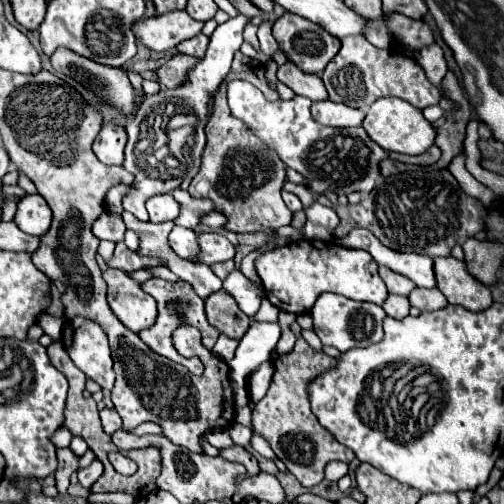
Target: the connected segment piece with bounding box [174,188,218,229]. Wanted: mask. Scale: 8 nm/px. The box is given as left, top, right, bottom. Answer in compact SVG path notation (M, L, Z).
M176 188L174 190L174 195L176 195L178 203L182 205L180 215L174 220L174 224L177 226L186 227L186 229L194 229L206 213L218 211L218 209L214 207L214 201L194 199L187 190Z

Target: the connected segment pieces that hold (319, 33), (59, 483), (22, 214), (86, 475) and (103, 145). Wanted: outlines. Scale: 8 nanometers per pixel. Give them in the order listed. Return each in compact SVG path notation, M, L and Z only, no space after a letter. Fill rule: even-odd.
M284 13L274 21L274 39L286 57L304 73L320 75L328 61L340 51L338 37L332 37L320 25L292 13Z
M66 447L58 449L58 469L56 469L56 489L60 493L66 493L71 475L77 471L78 457Z
M26 195L18 203L18 211L16 211L14 221L24 233L42 237L50 229L52 211L40 195Z
M92 461L92 465L90 467L86 467L86 469L82 469L82 471L78 471L78 479L80 479L80 485L82 487L86 487L86 489L90 489L92 485L94 485L94 481L98 479L102 475L102 465L100 465L100 461Z
M106 123L94 141L94 153L106 165L122 165L124 147L126 147L126 129L120 123Z

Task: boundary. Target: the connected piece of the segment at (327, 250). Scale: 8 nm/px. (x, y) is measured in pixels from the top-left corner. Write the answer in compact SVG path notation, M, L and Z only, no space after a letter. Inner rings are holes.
M308 239L292 241L284 247L260 253L254 261L254 269L262 279L262 287L268 301L274 307L290 311L294 315L308 313L318 295L326 291L344 295L354 301L370 301L376 305L382 305L388 297L386 285L378 275L378 265L376 261L372 261L368 251L348 249L338 243L308 241Z

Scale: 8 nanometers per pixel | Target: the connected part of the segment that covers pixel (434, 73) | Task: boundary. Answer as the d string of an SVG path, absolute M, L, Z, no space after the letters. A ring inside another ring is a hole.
M428 45L428 49L420 49L420 53L412 53L412 55L422 65L424 73L428 75L428 79L436 87L440 87L440 81L442 81L442 77L448 71L444 55L442 55L442 49L438 45Z

